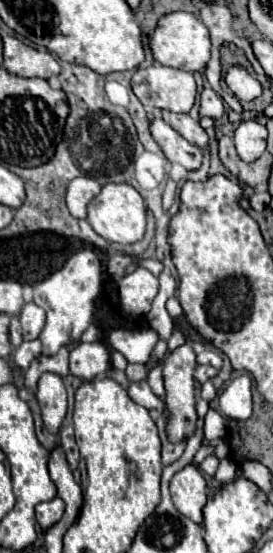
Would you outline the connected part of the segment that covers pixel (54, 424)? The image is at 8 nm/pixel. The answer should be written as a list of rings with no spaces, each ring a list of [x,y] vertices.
[[[50,372],[42,374],[38,380],[36,398],[42,408],[42,420],[46,430],[52,434],[58,434],[68,410],[68,398],[66,398],[66,388],[62,378]]]

